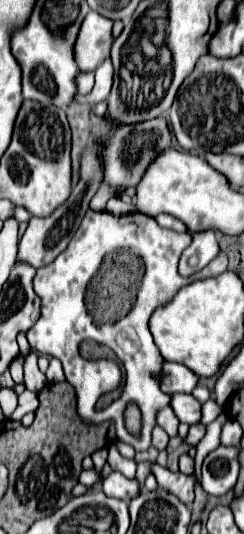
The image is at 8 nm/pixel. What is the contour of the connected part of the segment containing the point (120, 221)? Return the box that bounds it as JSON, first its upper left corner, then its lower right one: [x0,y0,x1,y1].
[27,210,227,450]

